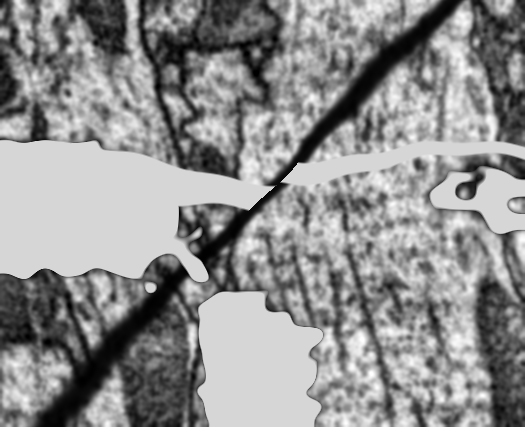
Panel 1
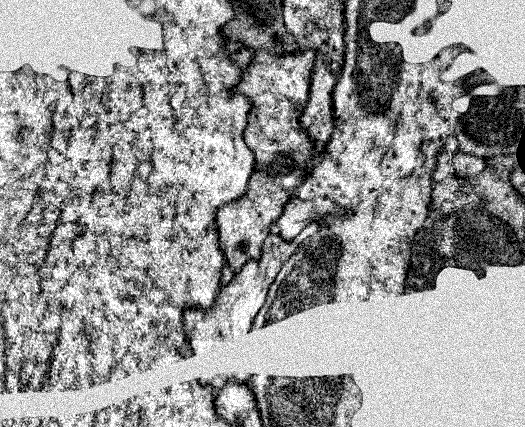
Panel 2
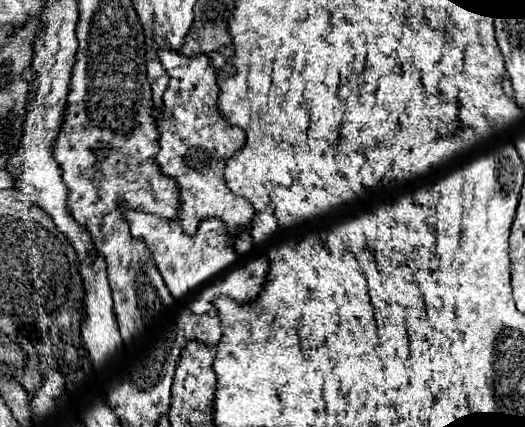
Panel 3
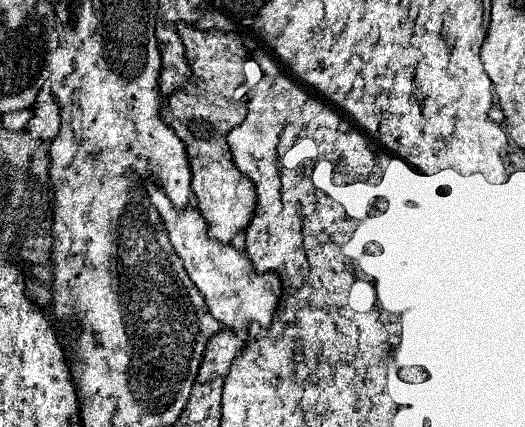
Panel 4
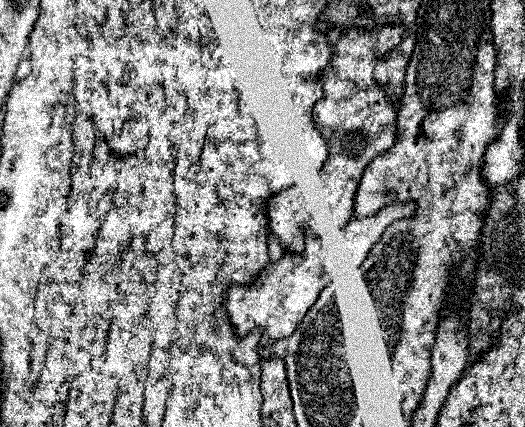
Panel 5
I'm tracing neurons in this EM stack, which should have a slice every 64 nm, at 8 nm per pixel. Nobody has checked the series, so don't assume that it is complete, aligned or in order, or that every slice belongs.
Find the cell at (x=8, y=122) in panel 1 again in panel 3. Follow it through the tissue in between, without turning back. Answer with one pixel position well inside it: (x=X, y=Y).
(x=0, y=180)

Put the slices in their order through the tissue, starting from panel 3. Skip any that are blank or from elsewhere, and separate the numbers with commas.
3, 5, 4, 2, 1

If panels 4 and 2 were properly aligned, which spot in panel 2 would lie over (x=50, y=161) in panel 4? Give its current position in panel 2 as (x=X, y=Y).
(x=426, y=202)

